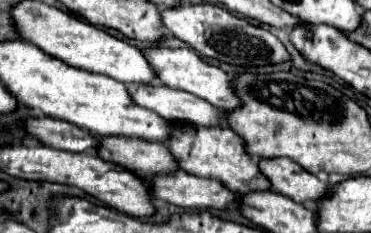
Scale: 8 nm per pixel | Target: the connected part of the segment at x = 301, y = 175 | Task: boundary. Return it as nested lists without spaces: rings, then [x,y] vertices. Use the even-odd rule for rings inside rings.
[[[260,159],[260,169],[272,183],[272,191],[282,193],[296,203],[322,201],[330,195],[330,185],[308,173],[290,159]]]

